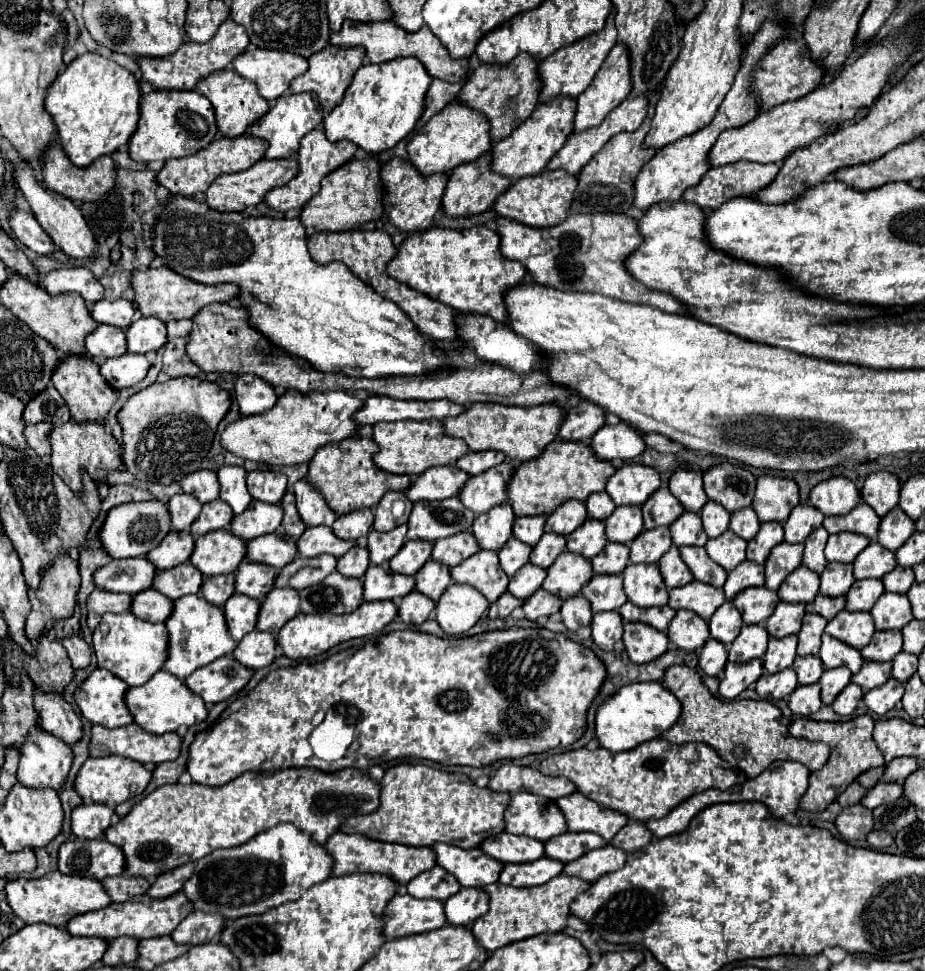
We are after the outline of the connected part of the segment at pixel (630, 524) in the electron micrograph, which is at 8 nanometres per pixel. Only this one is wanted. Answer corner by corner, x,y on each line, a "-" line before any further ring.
616,508
614,514
606,520
606,538
610,542
630,544
640,532
644,530
642,524
642,508

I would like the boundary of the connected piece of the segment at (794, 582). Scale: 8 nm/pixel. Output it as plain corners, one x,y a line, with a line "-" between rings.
798,566
792,574
784,578
778,588
778,596
784,602
802,602
808,604
816,598
820,586
820,576
806,566

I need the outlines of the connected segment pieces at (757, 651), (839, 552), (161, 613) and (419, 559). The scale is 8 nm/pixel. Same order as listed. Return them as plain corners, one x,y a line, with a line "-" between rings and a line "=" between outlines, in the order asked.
762,624
744,626
742,632
738,634
738,638
730,646
728,660
730,662
748,662
754,658
762,658
766,652
768,640
770,640
768,630
=
838,532
828,538
826,558
828,562
854,562
854,558
870,544
870,538
854,532
=
154,588
136,594
132,600
132,612
148,622
166,622
172,614
172,608
174,602
=
408,540
400,548
400,552
390,560
390,569
392,572
412,576
422,568
422,564
430,558
430,554
432,554
432,542

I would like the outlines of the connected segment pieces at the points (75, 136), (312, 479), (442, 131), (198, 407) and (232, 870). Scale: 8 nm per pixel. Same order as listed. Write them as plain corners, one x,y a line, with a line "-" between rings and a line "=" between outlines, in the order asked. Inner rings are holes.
84,52
72,60
48,88
46,110
52,116
60,144
76,166
88,166
98,156
112,154
134,134
140,118
138,78
98,52
=
346,438
338,444
328,444
316,452
316,456
310,462
308,470
308,482
314,484
322,494
326,504
338,514
348,514
358,508
374,508
380,498
390,492
404,492
410,486
410,476
396,476
380,470
374,464
374,456
378,454
378,444
372,438
=
454,100
442,112
432,116
428,124
420,132
416,132
414,138
408,142
410,162
424,176
436,172
452,172
456,166
464,162
472,162
492,148
492,138
488,130
490,130
490,122
486,116
482,116
482,112
466,108
466,104
=
172,378
168,382
156,382
128,398
126,406
118,414
118,422
124,430
124,464
128,472
136,474
144,482
172,484
180,482
186,474
200,470
206,458
220,420
232,406
230,392
216,382
200,378
-
146,432
146,452
144,452
=
278,824
276,828
256,834
248,844
212,852
196,862
194,876
184,884
184,894
194,902
196,910
218,912
228,920
264,914
284,902
298,900
302,892
332,876
334,860
326,846
314,844
312,836
294,824

